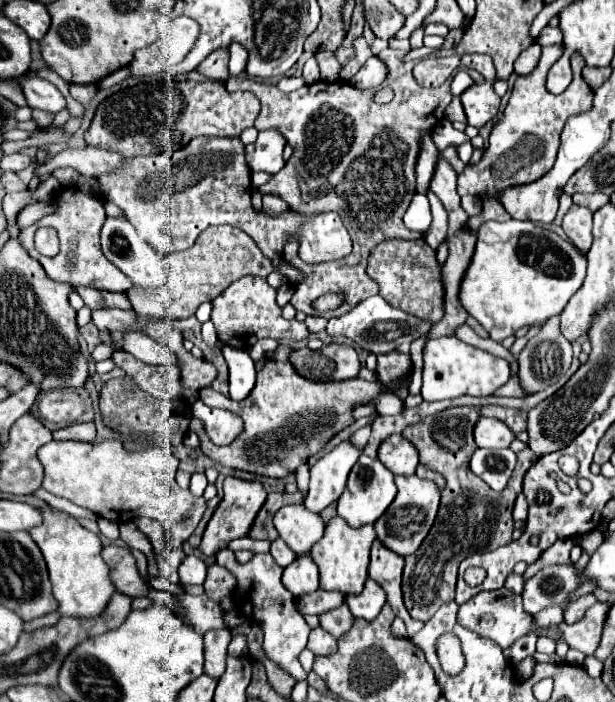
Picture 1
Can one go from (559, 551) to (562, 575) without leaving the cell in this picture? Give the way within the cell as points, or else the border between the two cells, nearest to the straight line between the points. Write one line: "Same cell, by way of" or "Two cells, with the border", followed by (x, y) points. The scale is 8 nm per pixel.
Two cells, with the border (525, 581), (530, 580), (533, 576), (535, 576), (535, 574), (537, 574), (537, 572), (540, 572), (543, 568), (546, 568), (547, 566), (573, 564)

